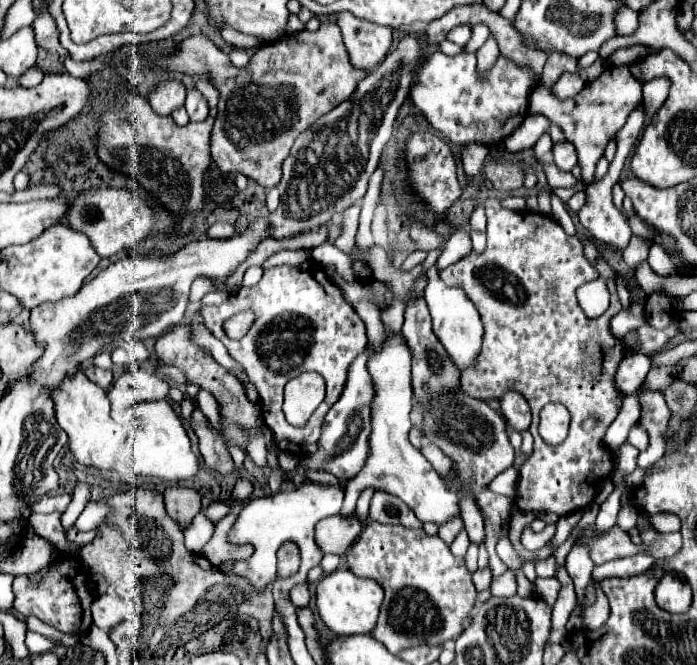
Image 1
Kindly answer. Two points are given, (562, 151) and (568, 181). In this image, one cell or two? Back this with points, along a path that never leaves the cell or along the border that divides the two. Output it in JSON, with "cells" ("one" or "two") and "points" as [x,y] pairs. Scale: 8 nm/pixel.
{"cells":"two","points":[[554,162],[561,170],[564,170],[565,172],[571,171]]}

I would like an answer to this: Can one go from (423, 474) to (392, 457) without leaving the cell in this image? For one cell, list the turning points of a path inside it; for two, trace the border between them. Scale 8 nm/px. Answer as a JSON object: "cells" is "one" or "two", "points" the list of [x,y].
{"cells":"one","points":[[407,473]]}

